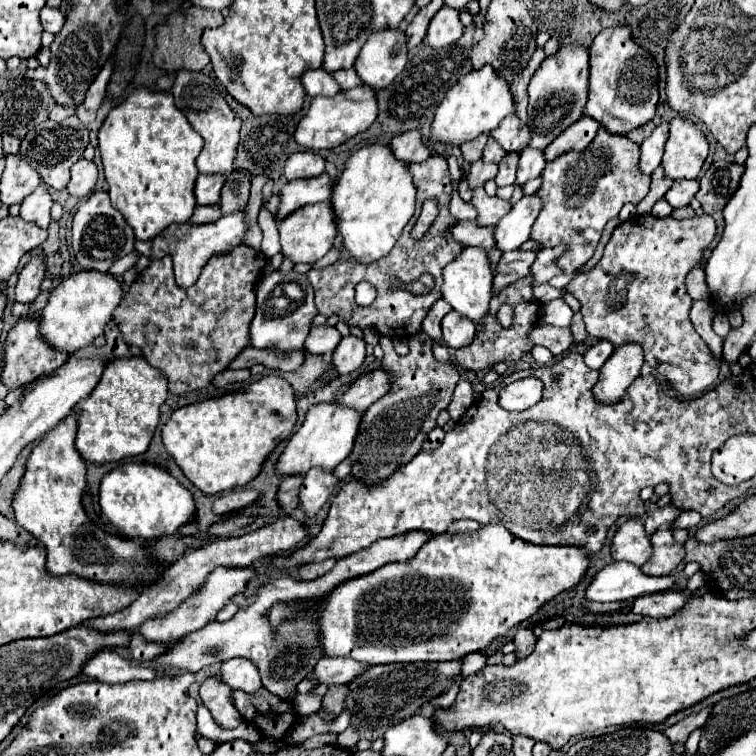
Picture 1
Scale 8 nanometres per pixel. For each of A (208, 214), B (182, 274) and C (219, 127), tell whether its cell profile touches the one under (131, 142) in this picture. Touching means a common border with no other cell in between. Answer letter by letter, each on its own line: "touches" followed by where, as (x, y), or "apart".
A: touches (193, 212)
B: touches (167, 228)
C: touches (191, 127)

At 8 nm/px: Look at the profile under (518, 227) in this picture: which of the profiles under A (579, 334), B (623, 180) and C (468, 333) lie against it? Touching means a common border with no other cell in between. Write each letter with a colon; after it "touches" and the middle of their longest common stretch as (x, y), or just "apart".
A: apart
B: touches (537, 214)
C: apart

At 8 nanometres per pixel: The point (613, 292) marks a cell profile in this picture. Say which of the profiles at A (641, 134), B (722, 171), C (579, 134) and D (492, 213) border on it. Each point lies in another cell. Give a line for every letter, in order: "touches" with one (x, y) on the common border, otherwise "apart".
A: apart
B: touches (714, 222)
C: apart
D: apart

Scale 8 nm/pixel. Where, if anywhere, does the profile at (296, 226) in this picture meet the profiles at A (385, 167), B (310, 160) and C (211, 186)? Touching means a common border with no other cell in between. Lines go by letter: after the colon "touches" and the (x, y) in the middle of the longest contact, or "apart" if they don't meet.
A: touches (335, 215)
B: apart
C: apart

